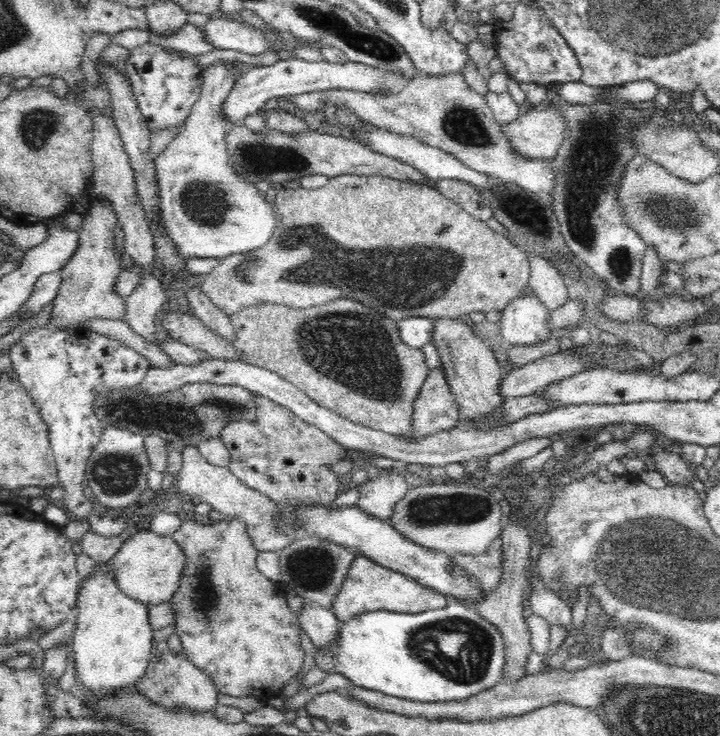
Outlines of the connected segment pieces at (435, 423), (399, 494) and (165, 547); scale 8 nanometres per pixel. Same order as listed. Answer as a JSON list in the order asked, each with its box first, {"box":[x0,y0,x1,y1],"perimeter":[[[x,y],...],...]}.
[{"box":[402,366,462,439],"perimeter":[[[442,366],[429,372],[413,406],[412,432],[402,439],[424,439],[451,430],[462,418],[459,403],[447,382]]]},{"box":[356,470,410,521],"perimeter":[[[396,470],[368,479],[360,487],[362,490],[356,505],[362,511],[384,521],[392,516],[394,505],[402,500],[410,489],[404,476]]]},{"box":[106,530,186,605],"perimeter":[[[151,530],[139,531],[124,541],[120,550],[106,565],[113,572],[116,585],[126,596],[148,605],[169,602],[180,586],[186,555],[172,536],[160,536]]]}]

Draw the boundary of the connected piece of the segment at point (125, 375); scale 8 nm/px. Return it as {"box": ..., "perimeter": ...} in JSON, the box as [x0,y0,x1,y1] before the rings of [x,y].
{"box":[9,326,152,537],"perimeter":[[[50,326],[31,329],[22,334],[22,337],[9,349],[12,367],[20,383],[26,389],[28,396],[33,400],[42,420],[48,424],[48,439],[52,446],[55,463],[58,469],[58,485],[64,489],[63,504],[65,510],[72,514],[78,522],[88,522],[90,532],[96,532],[102,536],[111,537],[119,535],[126,528],[126,521],[122,516],[111,518],[108,516],[98,516],[94,511],[94,504],[84,495],[85,470],[88,459],[94,448],[100,443],[105,426],[102,419],[94,413],[94,402],[100,394],[106,394],[108,390],[132,390],[144,381],[147,373],[152,369],[149,361],[138,353],[136,349],[128,347],[126,344],[90,330],[82,331],[80,328],[68,331],[56,331]]]}

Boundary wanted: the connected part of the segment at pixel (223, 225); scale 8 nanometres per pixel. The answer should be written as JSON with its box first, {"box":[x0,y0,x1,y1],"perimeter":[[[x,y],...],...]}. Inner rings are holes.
{"box":[155,60,278,260],"perimeter":[[[219,60],[203,70],[200,98],[178,134],[155,158],[160,221],[187,259],[220,260],[238,252],[258,250],[272,238],[278,226],[273,202],[266,201],[256,183],[232,169],[230,153],[226,151],[226,134],[234,123],[224,117],[224,98],[230,95],[238,79],[232,64],[236,65]]]}

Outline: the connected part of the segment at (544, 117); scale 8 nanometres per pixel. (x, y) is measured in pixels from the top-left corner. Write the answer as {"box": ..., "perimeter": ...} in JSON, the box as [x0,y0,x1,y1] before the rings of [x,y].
{"box":[502,107,566,160],"perimeter":[[[550,107],[546,110],[524,111],[514,122],[503,125],[502,129],[504,129],[504,135],[510,139],[516,153],[534,160],[554,158],[558,148],[564,144],[564,138],[566,138],[564,115]]]}

